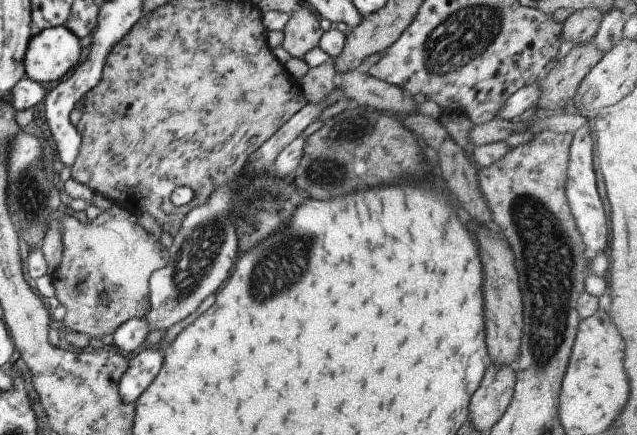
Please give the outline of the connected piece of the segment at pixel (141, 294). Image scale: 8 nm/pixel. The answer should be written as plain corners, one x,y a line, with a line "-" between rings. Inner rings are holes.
115,204
112,208
108,208
108,210
103,210
101,214
91,222
80,222
77,218
72,215
65,214
60,212
57,216
59,222
62,223
64,229
62,232
62,260
60,262
60,266
50,274
50,278
52,279
53,287
55,288
55,295
61,305
65,307
66,314
63,319
63,323
66,328
70,328
74,332
84,332
84,334
88,334
90,338
100,339
106,334
112,334
121,324
124,324
127,320
137,318
144,319
145,315
151,308
150,295
149,295
149,278
153,272
156,270
160,270
163,266
168,264
168,257
170,252
166,249
160,242
160,238
156,238
156,236
152,236
152,234
148,234
142,226
140,226
139,217
135,214
130,214
129,210
124,210
124,208
-
102,296
108,296
108,304
104,304
100,298

